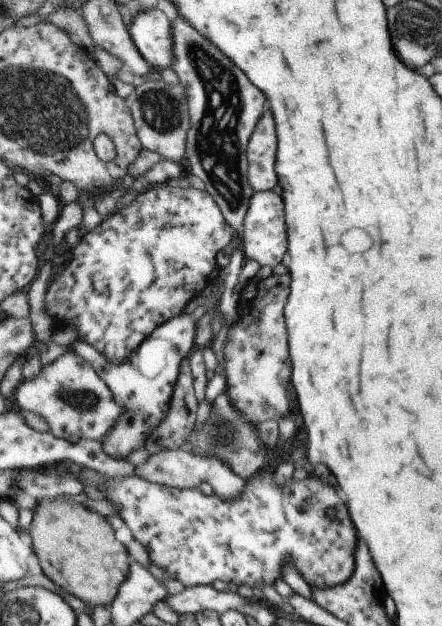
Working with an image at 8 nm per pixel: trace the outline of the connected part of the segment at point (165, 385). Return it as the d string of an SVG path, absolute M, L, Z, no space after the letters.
M189 312L174 317L167 323L160 325L160 327L140 345L138 351L132 353L122 364L117 364L107 359L105 354L96 350L93 345L86 341L75 339L71 343L70 349L76 351L85 361L88 361L97 370L97 373L111 386L117 403L120 403L121 406L124 406L125 410L128 410L124 413L123 419L119 421L116 428L113 428L112 432L109 432L108 436L105 436L104 440L101 441L103 449L111 457L122 459L123 457L127 457L127 455L131 455L131 453L137 451L137 449L146 448L150 434L152 434L167 417L174 396L176 383L180 379L181 364L185 358L189 357L191 353L197 349L196 331L197 322L192 319Z

